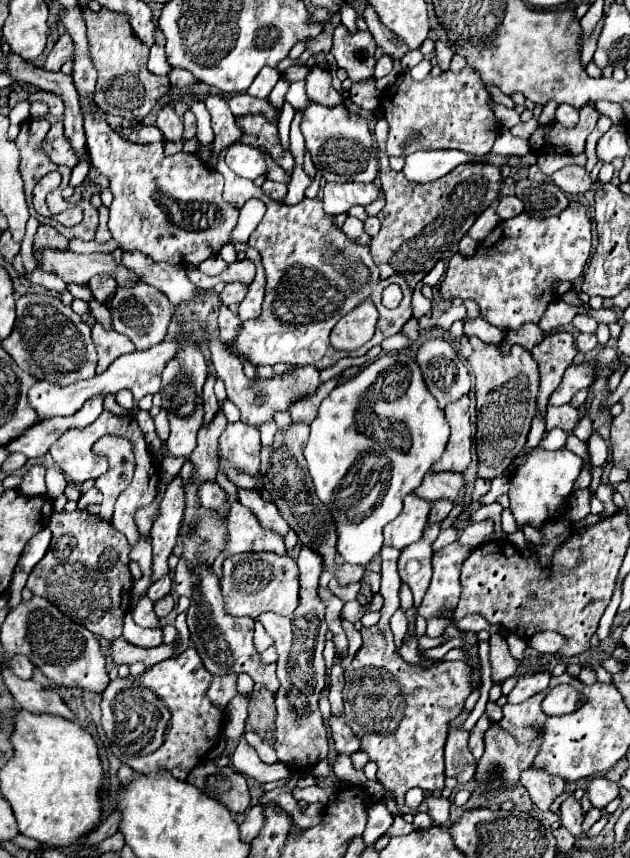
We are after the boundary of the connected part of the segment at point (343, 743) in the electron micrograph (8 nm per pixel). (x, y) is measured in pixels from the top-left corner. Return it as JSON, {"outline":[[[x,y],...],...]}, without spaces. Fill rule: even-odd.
{"outline":[[[331,716],[329,726],[333,730],[333,742],[337,752],[353,754],[355,750],[359,750],[361,742],[357,740],[357,736],[353,736],[353,730],[345,724],[345,716]]]}

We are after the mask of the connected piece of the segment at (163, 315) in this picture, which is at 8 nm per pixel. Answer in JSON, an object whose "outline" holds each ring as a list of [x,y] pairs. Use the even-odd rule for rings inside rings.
{"outline":[[[141,282],[129,290],[117,288],[115,298],[113,298],[111,316],[113,316],[113,328],[119,334],[129,336],[129,340],[135,344],[137,350],[149,350],[153,344],[161,344],[165,340],[173,310],[171,310],[171,304],[165,294],[161,294],[157,288]]]}

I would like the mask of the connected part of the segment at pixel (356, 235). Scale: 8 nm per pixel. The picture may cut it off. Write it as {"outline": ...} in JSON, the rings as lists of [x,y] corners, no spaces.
{"outline":[[[347,216],[342,227],[343,232],[353,240],[357,240],[360,244],[367,246],[371,238],[364,232],[363,222],[355,217]]]}

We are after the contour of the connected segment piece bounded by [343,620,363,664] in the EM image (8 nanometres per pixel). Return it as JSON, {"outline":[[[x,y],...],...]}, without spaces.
{"outline":[[[343,620],[343,628],[345,628],[345,632],[347,632],[347,640],[349,640],[349,650],[347,650],[347,658],[345,658],[345,664],[349,664],[351,660],[353,660],[353,654],[357,654],[359,652],[359,648],[361,648],[361,634],[355,630],[355,626],[351,624],[351,622],[347,622],[347,620]]]}

